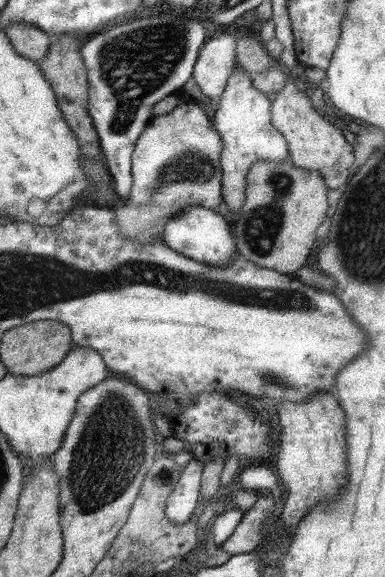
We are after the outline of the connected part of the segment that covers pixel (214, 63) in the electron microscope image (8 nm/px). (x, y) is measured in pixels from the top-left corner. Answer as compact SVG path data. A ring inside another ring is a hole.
M236 24L221 33L218 37L210 40L207 39L207 42L205 42L198 51L198 58L192 69L191 76L194 78L200 92L206 98L212 99L219 97L225 89L228 77L233 73L233 70L235 70L235 46L237 39L233 32L235 29Z

